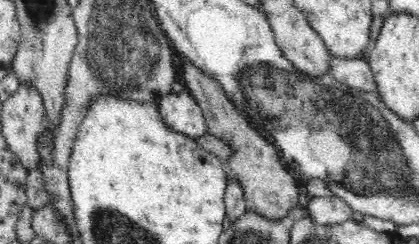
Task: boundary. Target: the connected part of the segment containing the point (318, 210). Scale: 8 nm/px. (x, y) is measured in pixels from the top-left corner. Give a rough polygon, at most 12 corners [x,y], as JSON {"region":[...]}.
{"region":[[337,196],[311,197],[306,202],[317,224],[340,225],[353,211]]}

